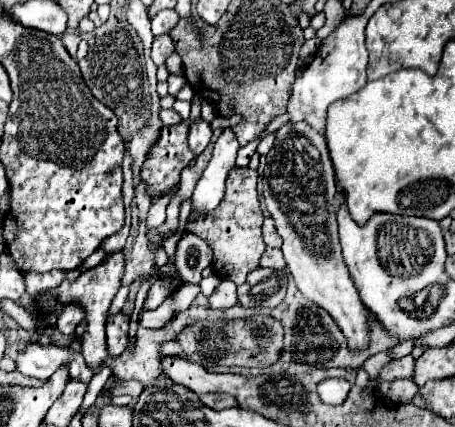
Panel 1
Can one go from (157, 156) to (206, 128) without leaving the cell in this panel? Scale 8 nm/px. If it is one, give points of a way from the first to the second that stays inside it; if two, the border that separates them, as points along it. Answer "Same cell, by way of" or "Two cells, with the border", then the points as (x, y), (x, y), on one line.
Two cells, with the border (191, 119), (191, 123), (189, 124), (188, 129), (187, 142), (189, 143), (190, 149), (193, 151), (193, 154), (196, 154), (197, 156)

